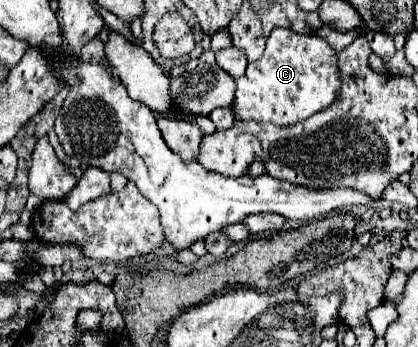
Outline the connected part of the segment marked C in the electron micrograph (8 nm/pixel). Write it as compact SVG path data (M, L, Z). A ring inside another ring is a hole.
M274 28L260 60L248 64L246 74L236 80L236 120L296 124L330 106L340 90L336 52L320 36L302 36L288 28Z

